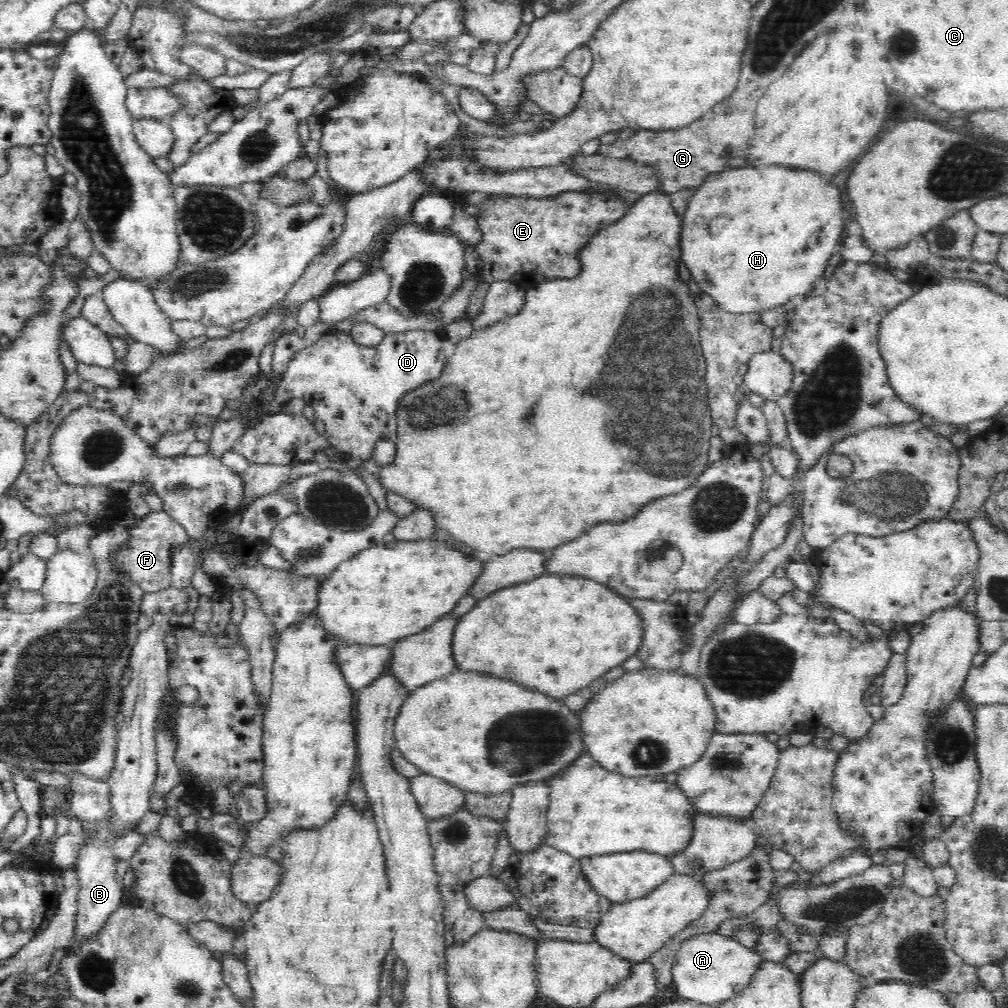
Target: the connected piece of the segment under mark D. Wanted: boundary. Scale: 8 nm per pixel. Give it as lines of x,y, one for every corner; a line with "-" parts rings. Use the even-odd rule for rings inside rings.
407,330
388,333
375,347
358,344
350,336
328,335
326,332
314,344
299,350
290,360
283,378
276,384
274,400
264,414
276,413
289,400
302,398
315,410
316,419
323,421
325,437
348,456
368,460
379,440
396,440
396,407
401,398
428,380
436,379
444,369
446,357
441,349
443,334
439,331

